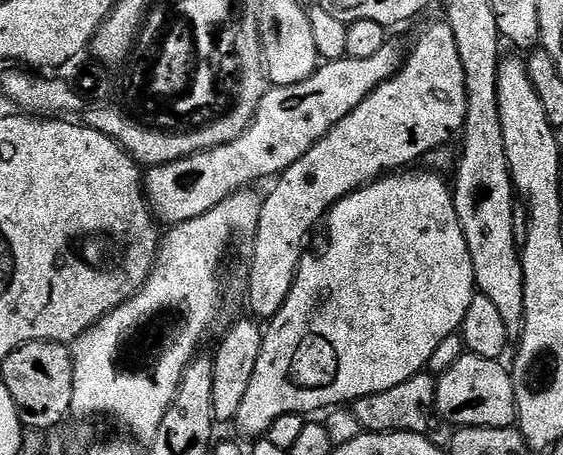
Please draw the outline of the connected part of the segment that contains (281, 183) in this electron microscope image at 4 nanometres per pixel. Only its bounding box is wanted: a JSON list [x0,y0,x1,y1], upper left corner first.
[245,21,466,321]

